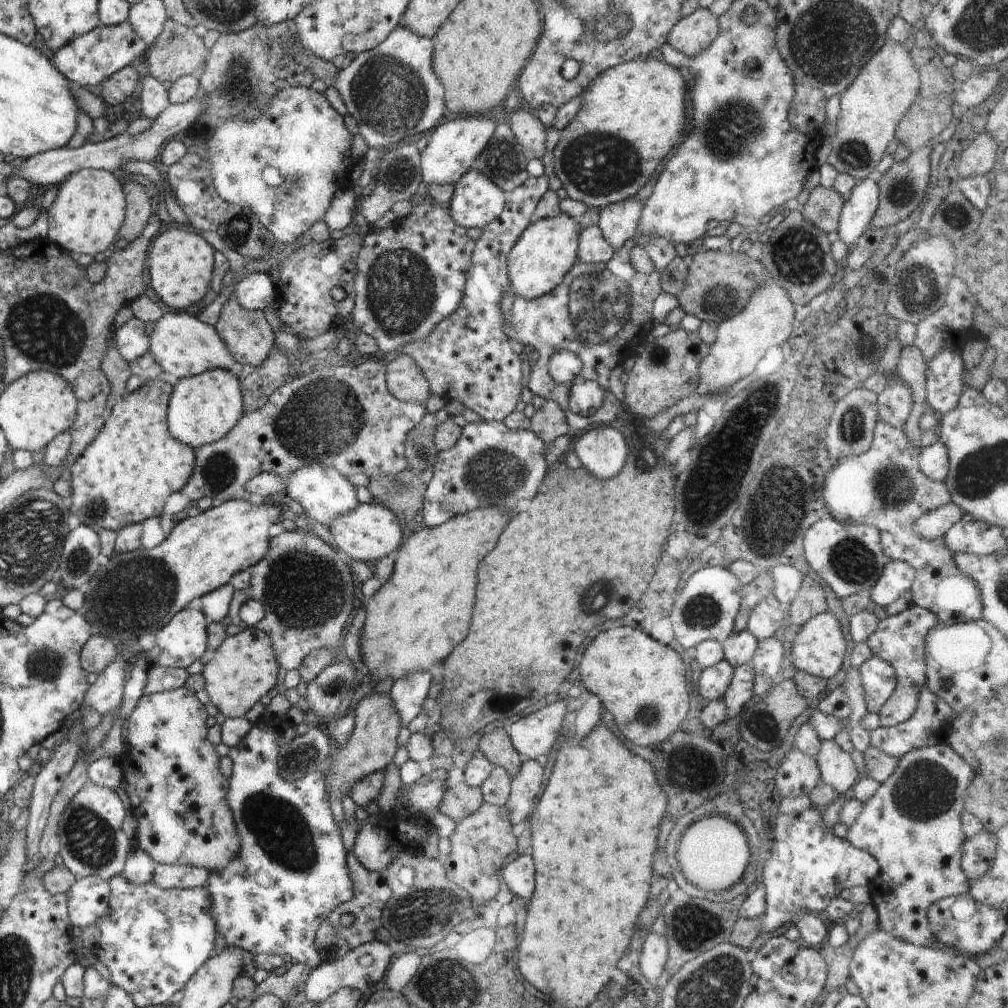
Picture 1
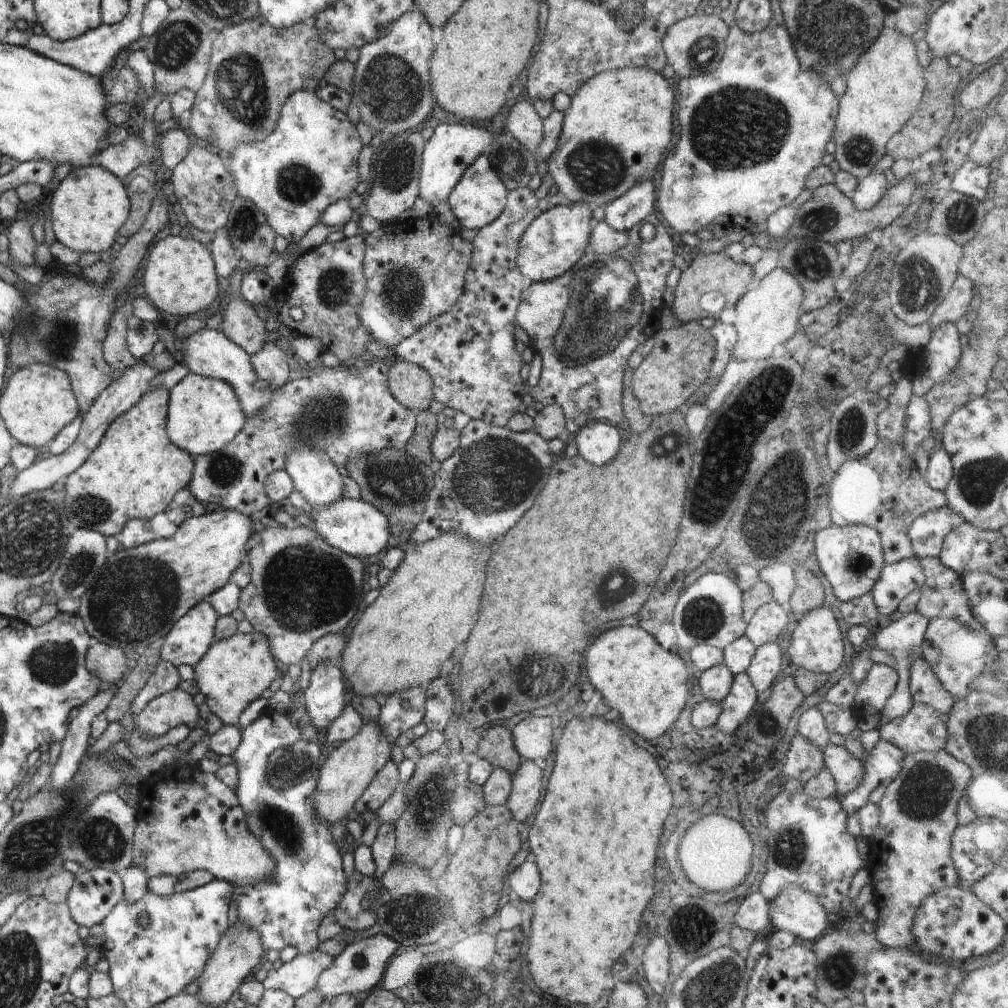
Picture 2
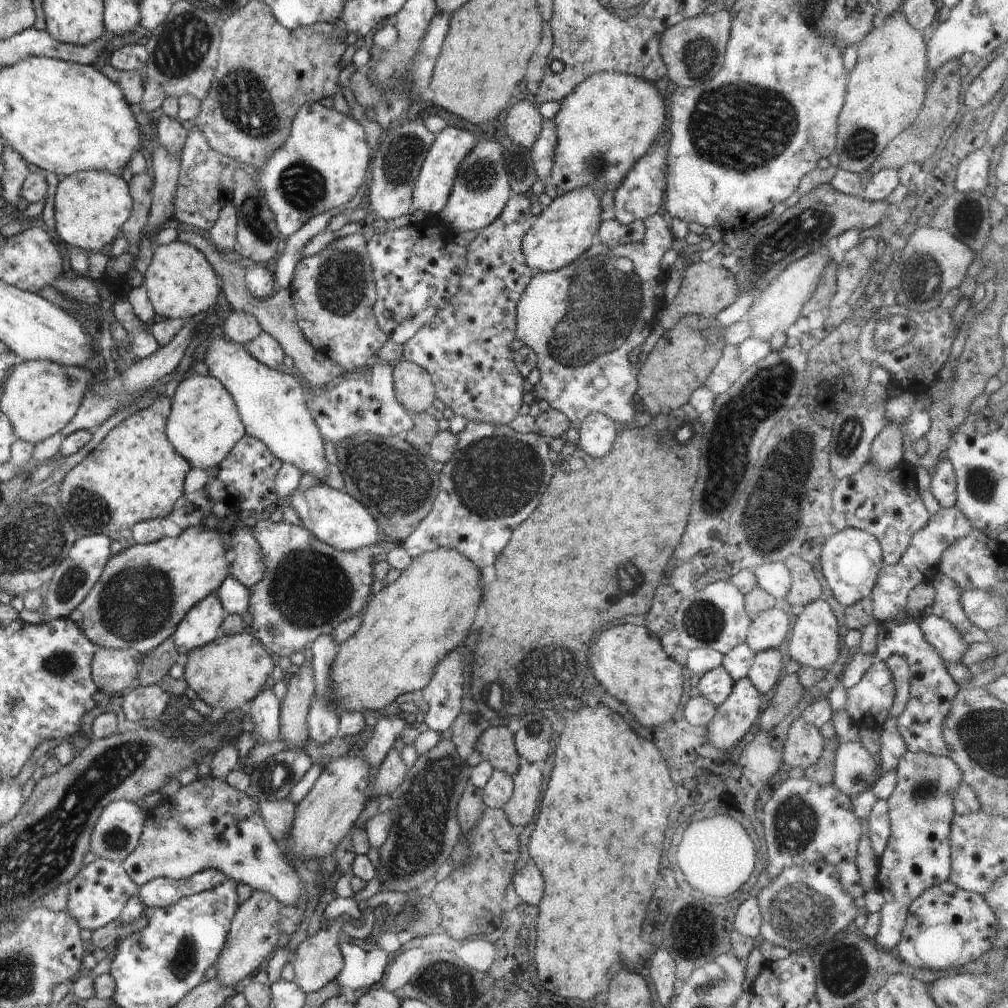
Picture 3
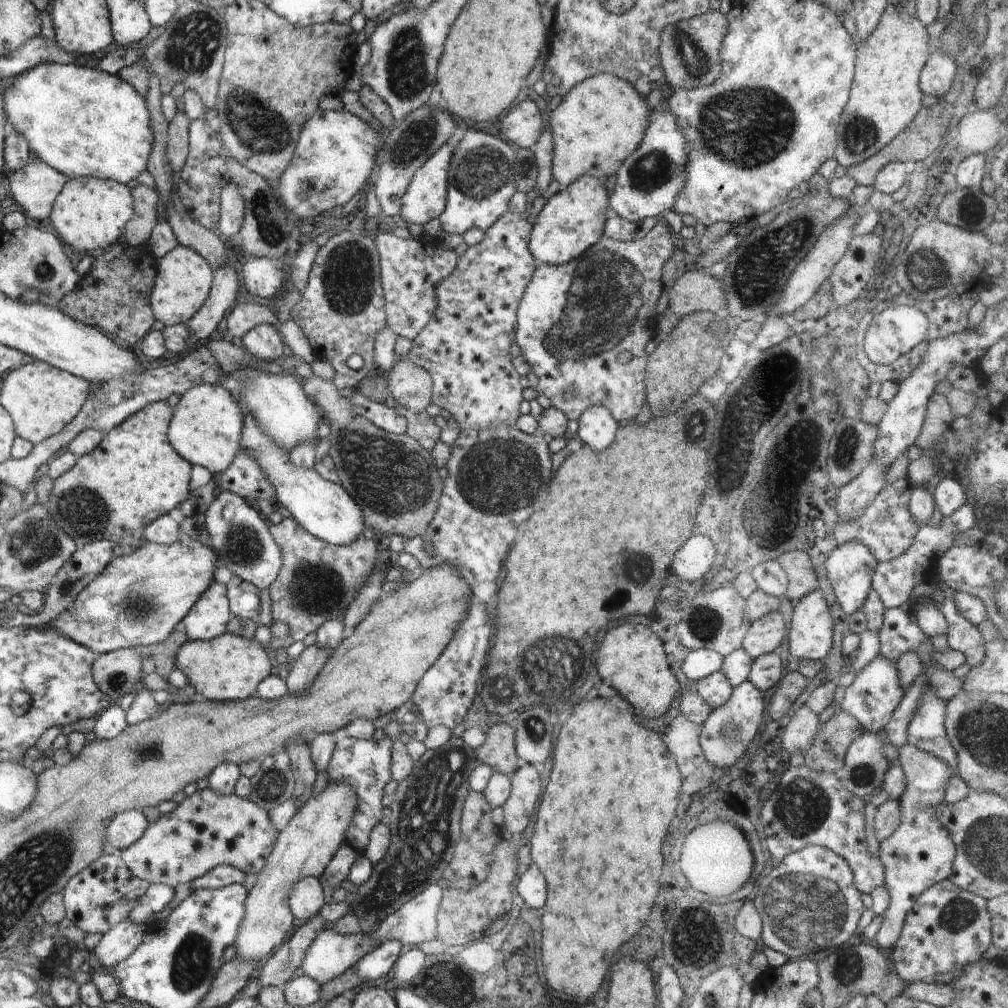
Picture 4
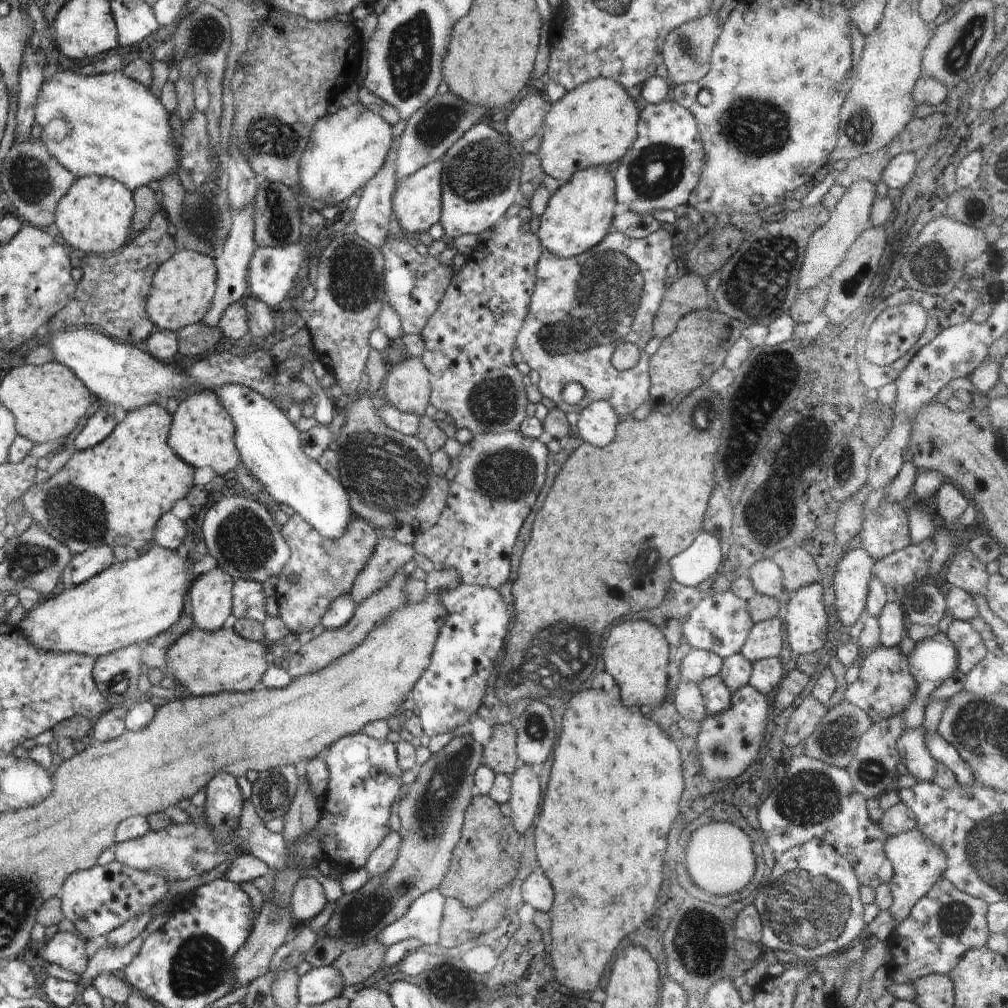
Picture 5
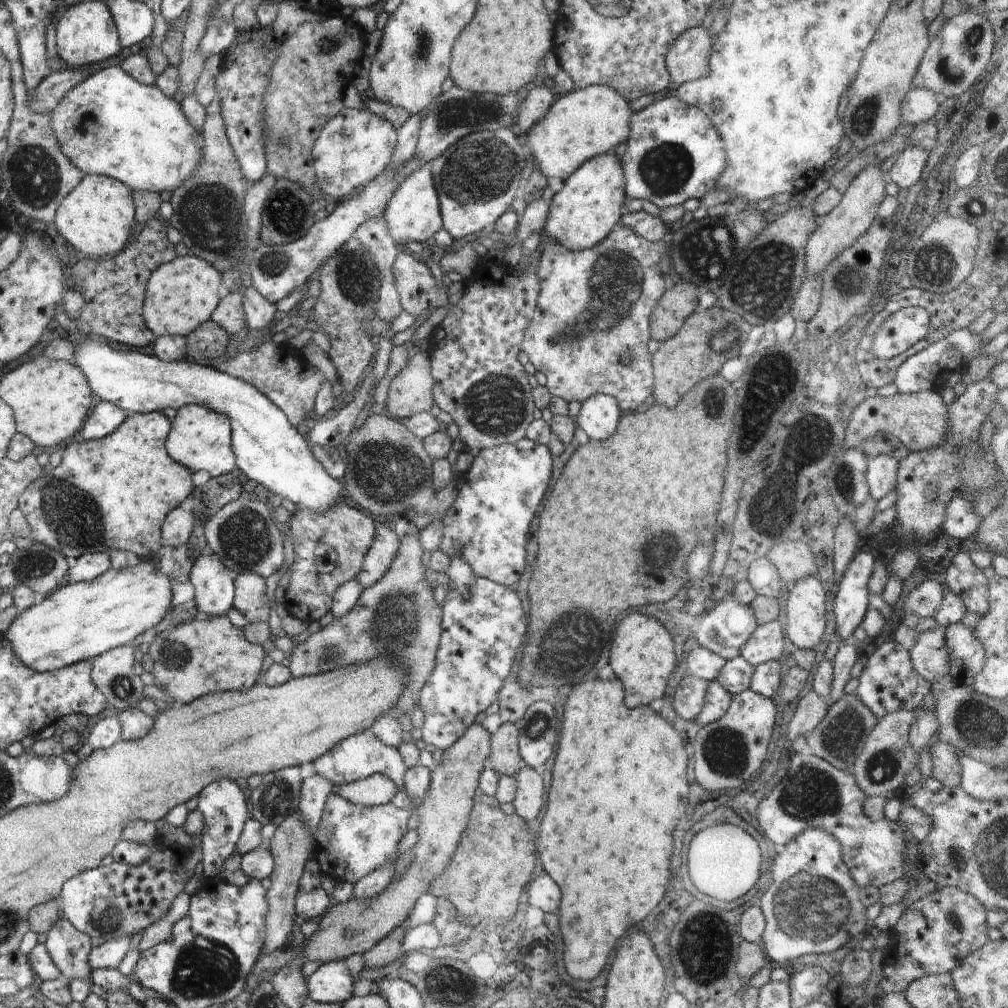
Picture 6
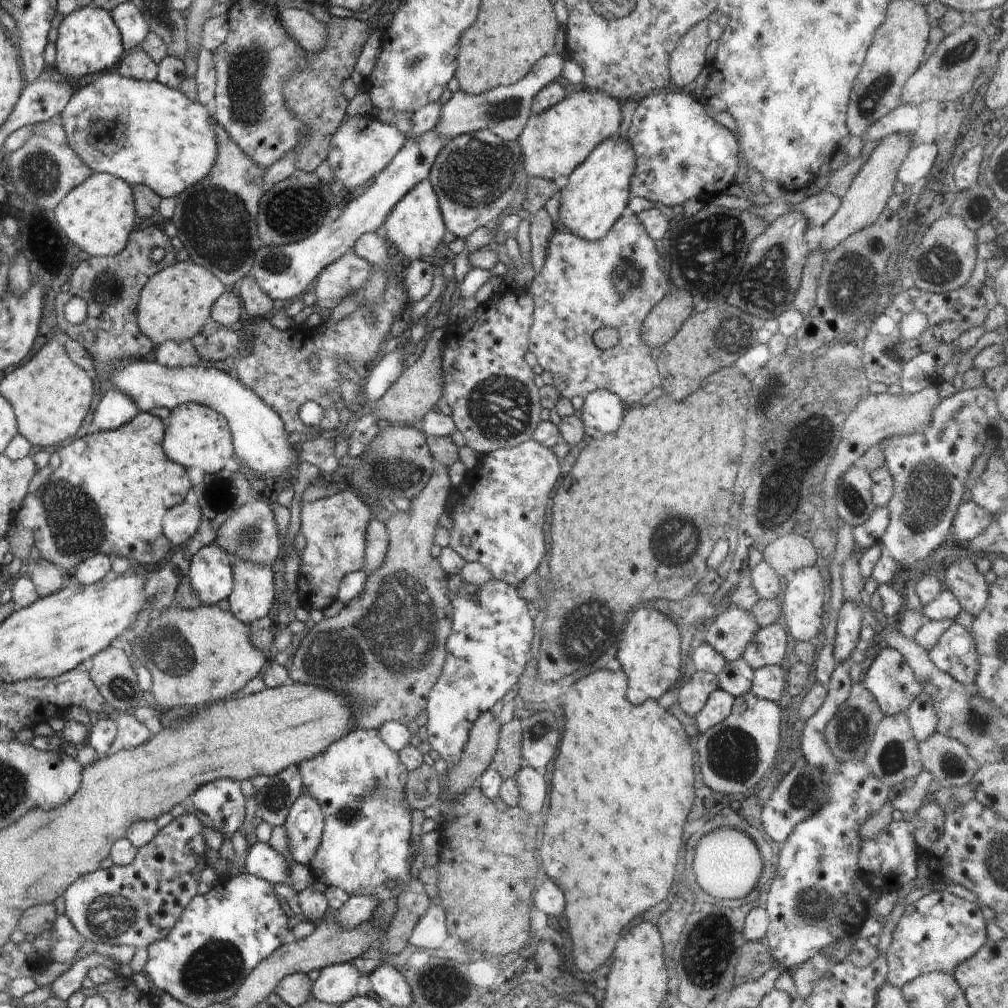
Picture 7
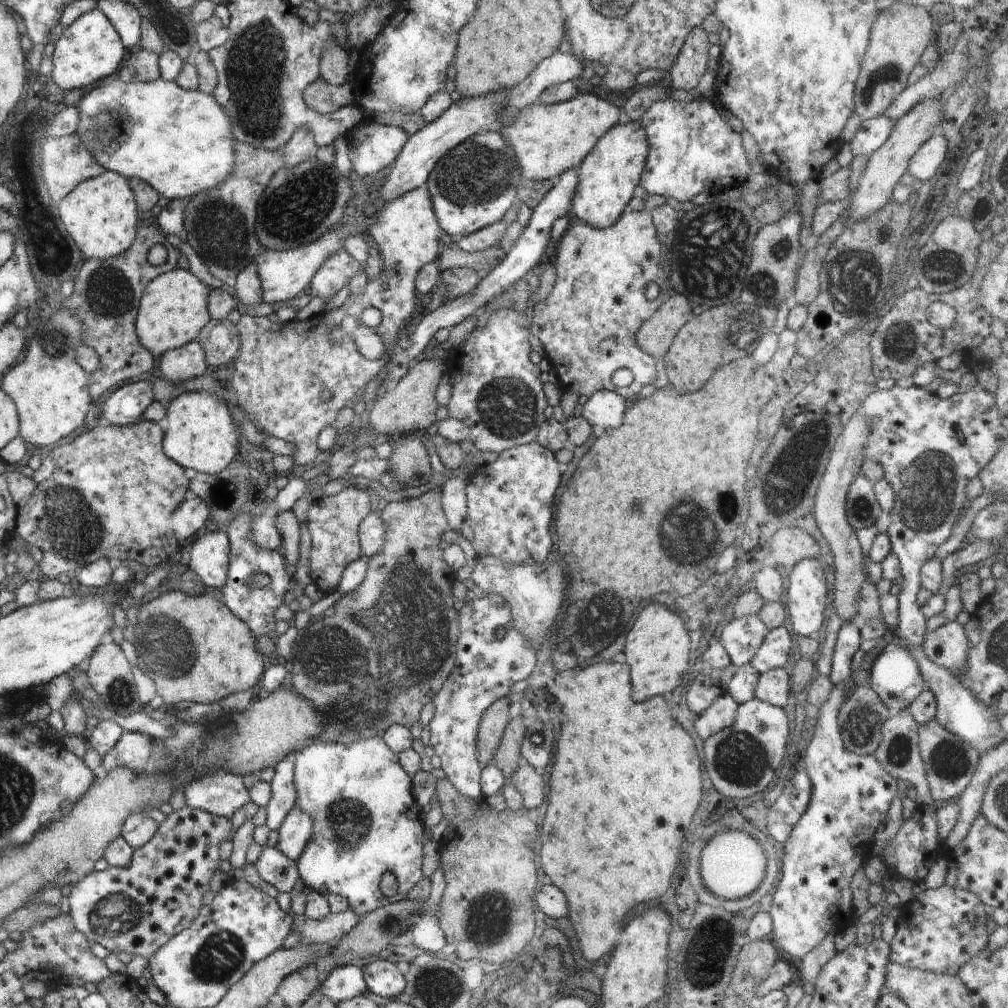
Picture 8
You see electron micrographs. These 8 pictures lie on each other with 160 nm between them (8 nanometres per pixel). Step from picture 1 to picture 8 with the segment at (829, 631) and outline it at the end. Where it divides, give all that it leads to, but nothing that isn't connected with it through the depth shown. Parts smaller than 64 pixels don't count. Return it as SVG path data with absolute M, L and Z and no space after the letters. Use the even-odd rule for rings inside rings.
M817 558L802 559L797 562L788 576L788 590L785 590L788 602L786 609L790 617L792 628L802 637L815 637L822 624L824 624L824 609L828 602L829 594L822 565Z

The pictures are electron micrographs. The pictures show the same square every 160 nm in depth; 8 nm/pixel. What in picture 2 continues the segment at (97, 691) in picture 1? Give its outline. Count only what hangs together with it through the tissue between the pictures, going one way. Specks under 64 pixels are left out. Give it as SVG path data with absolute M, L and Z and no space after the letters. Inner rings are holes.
M107 685L106 689L96 693L78 709L76 716L72 719L66 738L61 742L62 750L58 761L53 766L48 782L49 789L62 792L62 789L71 782L80 761L90 748L88 738L91 735L91 722L95 716L106 710L113 694L114 689Z

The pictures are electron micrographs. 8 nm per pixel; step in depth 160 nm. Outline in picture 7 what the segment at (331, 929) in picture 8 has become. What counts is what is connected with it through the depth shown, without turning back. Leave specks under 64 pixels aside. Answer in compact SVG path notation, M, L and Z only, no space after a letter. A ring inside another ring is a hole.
M357 895L349 896L342 908L333 912L336 922L340 922L344 928L358 928L373 919L374 910L380 904L376 896Z

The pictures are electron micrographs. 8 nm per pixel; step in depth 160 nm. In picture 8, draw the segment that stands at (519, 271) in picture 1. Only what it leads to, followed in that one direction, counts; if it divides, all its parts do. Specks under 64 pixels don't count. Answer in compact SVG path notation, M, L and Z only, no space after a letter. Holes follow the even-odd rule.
M622 121L608 129L608 132L598 139L594 148L588 156L584 157L579 170L578 186L572 201L572 210L574 214L594 228L608 228L616 223L620 215L625 212L624 207L635 196L635 190L639 187L640 177L645 167L645 162L649 153L649 144L644 127L639 121Z

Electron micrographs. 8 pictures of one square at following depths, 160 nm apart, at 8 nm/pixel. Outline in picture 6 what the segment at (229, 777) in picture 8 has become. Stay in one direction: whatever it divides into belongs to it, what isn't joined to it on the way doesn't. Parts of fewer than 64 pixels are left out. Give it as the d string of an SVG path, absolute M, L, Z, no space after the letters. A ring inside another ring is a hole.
M221 779L208 784L199 795L198 808L204 817L200 836L204 879L217 879L224 862L235 853L246 820L250 817L247 792L240 790L234 780Z

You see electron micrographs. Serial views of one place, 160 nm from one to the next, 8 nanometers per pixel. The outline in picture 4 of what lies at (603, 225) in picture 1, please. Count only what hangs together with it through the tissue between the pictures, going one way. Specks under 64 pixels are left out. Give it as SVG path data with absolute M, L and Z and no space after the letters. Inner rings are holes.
M652 110L642 143L636 148L635 152L632 152L624 160L620 170L617 172L616 187L614 192L609 196L609 207L618 216L632 223L637 223L649 217L660 218L665 211L672 209L676 194L680 192L680 188L684 188L686 156L687 145L686 140L684 140L684 134L680 132L674 116L670 114L670 110Z

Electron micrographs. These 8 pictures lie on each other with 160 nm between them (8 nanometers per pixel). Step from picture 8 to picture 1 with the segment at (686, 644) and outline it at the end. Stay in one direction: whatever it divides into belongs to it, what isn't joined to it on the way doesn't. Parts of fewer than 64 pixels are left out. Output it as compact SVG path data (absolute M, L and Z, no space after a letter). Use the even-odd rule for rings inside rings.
M629 626L604 628L582 650L582 660L576 667L578 679L613 714L620 732L630 742L652 746L668 740L678 730L690 704L686 666L680 653Z

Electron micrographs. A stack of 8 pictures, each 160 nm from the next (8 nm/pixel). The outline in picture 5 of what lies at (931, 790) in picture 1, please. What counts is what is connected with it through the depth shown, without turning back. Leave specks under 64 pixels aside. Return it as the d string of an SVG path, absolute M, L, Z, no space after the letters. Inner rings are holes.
M918 727L914 730L904 730L896 746L909 775L914 776L918 783L932 782L936 776L936 760L925 745L923 728ZM912 828L907 832L888 836L884 842L884 854L892 862L894 876L888 886L893 898L890 914L894 916L894 924L900 926L914 907L914 904L926 895L926 892L943 878L944 870L948 866L948 858L944 850L936 843L930 843L920 828Z

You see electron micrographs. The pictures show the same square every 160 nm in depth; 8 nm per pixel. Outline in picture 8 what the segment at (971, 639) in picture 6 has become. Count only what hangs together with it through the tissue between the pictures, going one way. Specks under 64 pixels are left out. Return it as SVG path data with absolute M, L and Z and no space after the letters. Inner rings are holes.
M950 621L925 633L924 654L936 666L949 670L954 676L961 675L967 663L968 637L964 627Z

